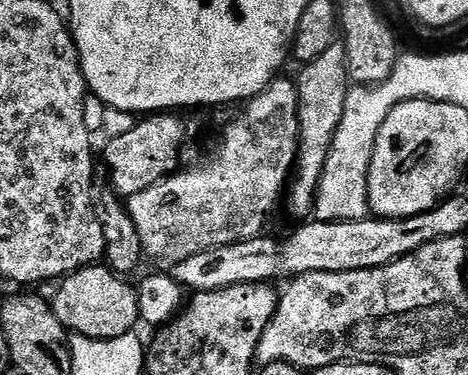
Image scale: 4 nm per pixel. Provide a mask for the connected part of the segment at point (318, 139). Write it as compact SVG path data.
M345 43L328 46L320 58L310 64L301 65L302 73L296 76L298 86L298 159L294 162L292 179L284 193L284 208L294 216L309 217L314 210L314 200L318 197L318 187L324 174L324 164L328 162L328 150L332 150L332 138L336 138L336 126L344 114L344 102L352 87Z

